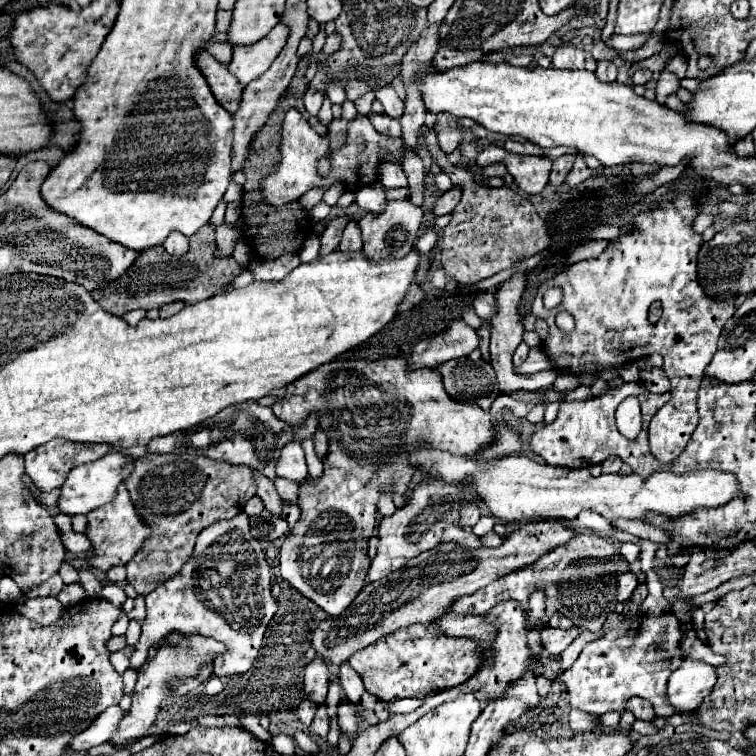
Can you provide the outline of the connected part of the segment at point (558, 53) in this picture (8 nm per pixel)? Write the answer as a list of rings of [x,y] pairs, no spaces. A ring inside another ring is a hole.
[[[571,44],[557,46],[551,62],[553,62],[553,68],[565,68],[565,70],[579,70],[579,68],[595,70],[595,66],[597,66],[597,62],[589,50],[579,50]]]

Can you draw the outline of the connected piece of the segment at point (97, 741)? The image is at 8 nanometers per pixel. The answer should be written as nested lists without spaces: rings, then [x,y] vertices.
[[[109,706],[103,714],[97,716],[93,726],[89,726],[85,732],[81,732],[81,734],[77,734],[77,738],[73,738],[69,748],[73,748],[73,750],[89,750],[93,746],[101,746],[101,744],[109,742],[111,736],[117,732],[119,722],[127,714],[129,712],[125,712],[121,706]]]

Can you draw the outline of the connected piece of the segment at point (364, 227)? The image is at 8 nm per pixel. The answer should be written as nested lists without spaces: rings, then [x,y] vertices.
[[[391,200],[381,214],[365,214],[359,220],[359,228],[363,232],[363,250],[369,258],[401,258],[405,256],[417,242],[417,230],[421,226],[423,210],[415,206],[411,200]]]

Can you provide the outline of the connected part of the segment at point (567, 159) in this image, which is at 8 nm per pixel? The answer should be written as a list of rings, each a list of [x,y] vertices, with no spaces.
[[[573,154],[559,156],[559,158],[553,162],[553,170],[551,170],[551,180],[549,180],[549,184],[553,184],[553,186],[563,184],[565,178],[567,178],[567,174],[569,174],[569,170],[571,170],[571,166],[573,166],[573,160],[575,160]]]

